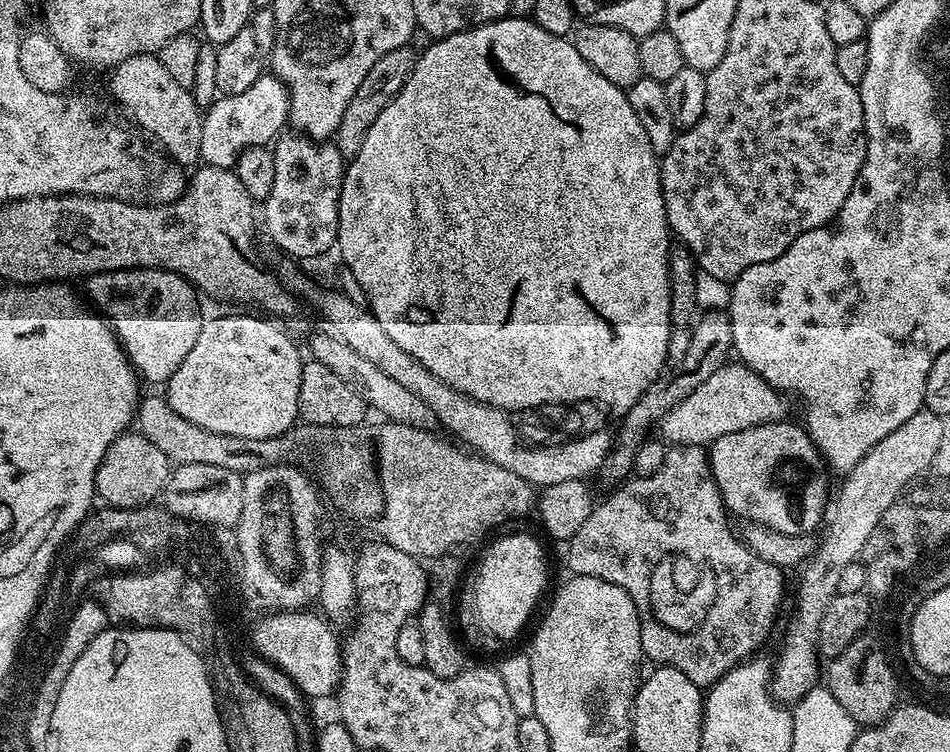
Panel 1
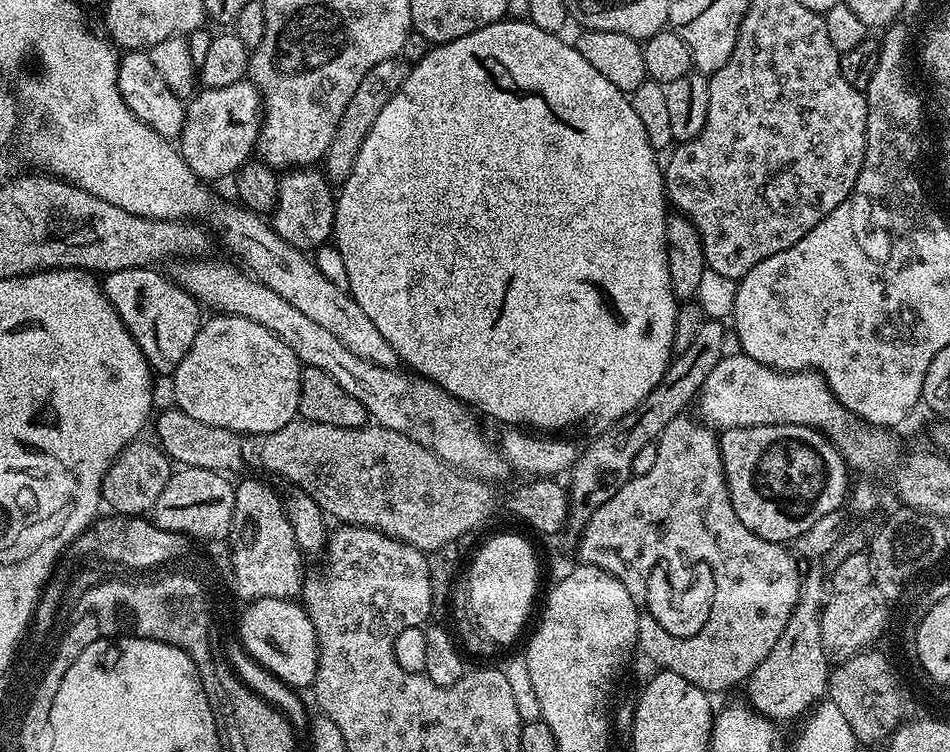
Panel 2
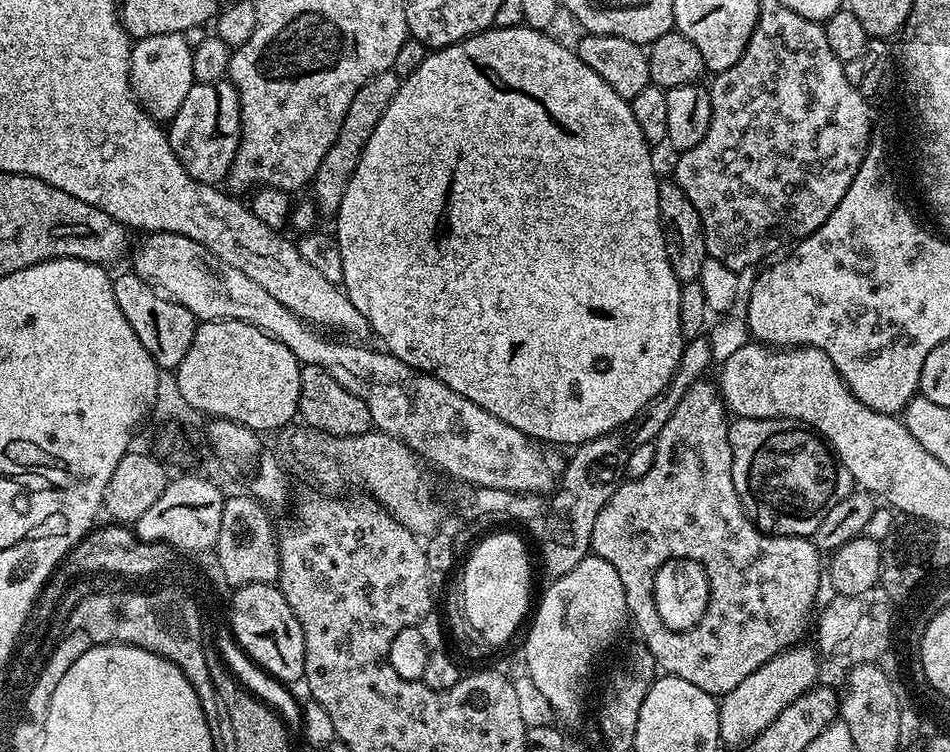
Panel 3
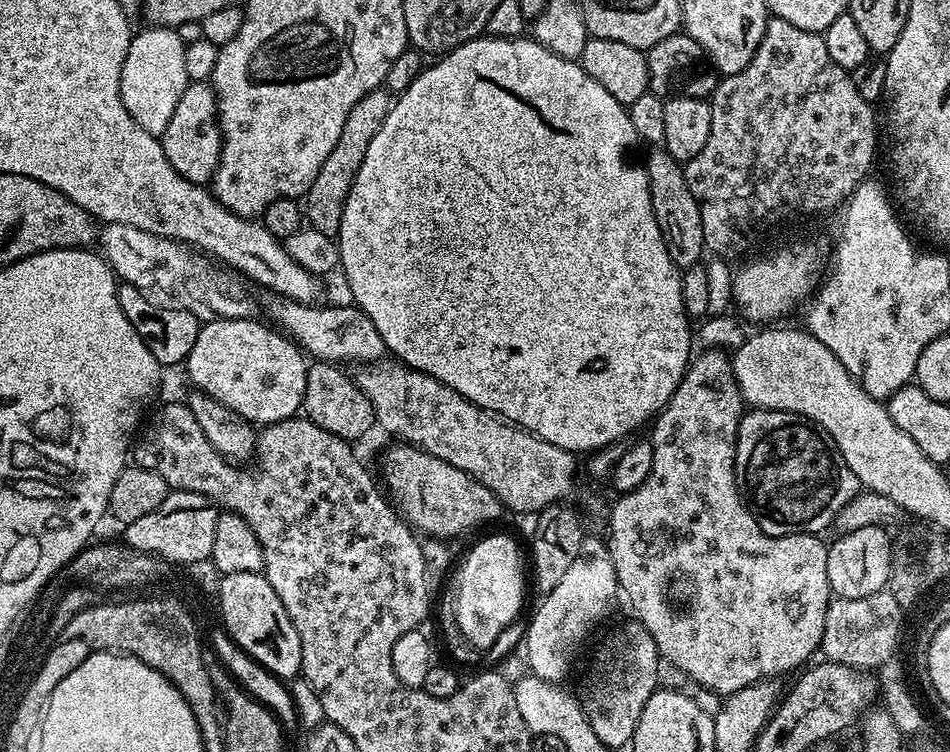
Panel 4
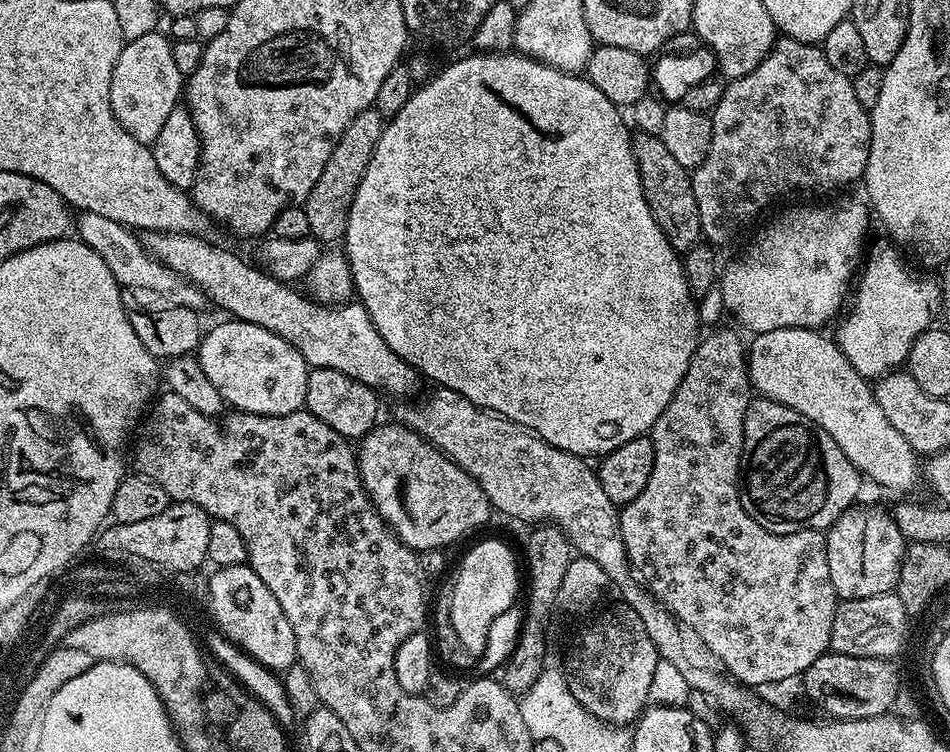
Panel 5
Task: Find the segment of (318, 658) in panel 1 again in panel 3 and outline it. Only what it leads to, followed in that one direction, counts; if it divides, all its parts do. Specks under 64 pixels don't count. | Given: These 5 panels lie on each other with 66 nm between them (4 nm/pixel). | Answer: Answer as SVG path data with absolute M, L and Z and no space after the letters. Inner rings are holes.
M275 583L246 584L233 592L230 596L230 627L240 647L265 672L281 682L303 681L302 626L298 626L298 618L294 618L290 602L286 602Z

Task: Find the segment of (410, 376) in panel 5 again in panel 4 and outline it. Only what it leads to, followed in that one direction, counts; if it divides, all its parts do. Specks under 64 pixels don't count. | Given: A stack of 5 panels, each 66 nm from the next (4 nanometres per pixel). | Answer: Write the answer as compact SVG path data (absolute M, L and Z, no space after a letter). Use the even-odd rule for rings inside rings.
M269 295L267 319L293 344L309 357L320 362L375 362L385 355L386 349L374 322L355 306L348 308L320 308L319 303L303 304L285 296Z

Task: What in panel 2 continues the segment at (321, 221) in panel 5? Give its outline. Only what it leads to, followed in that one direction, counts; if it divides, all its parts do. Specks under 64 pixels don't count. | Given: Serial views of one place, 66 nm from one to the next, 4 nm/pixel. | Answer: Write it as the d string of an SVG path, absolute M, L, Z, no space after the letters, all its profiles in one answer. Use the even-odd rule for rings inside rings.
M401 58L378 62L378 66L374 66L374 70L366 74L366 78L362 78L350 102L346 102L342 122L338 122L338 130L334 130L334 139L330 141L322 161L322 171L333 185L339 186L346 178L350 178L350 170L354 170L354 162L358 162L358 150L362 150L362 142L366 142L366 134L374 130L374 122L378 122L378 114L382 114L386 102L390 102L390 98L394 98L396 91L403 86L409 71L410 64Z

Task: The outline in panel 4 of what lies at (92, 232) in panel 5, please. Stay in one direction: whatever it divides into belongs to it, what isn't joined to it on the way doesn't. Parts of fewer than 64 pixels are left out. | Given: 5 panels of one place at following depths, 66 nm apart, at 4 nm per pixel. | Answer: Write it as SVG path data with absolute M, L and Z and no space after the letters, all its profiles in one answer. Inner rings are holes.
M104 224L98 232L98 248L115 272L117 281L138 290L154 306L166 310L186 310L190 314L194 314L196 319L201 322L250 320L257 315L256 300L239 284L239 282L241 283L239 279L220 273L221 269L207 255L193 250L187 244L181 244L178 240L150 234L146 230L138 230L138 226L129 224Z

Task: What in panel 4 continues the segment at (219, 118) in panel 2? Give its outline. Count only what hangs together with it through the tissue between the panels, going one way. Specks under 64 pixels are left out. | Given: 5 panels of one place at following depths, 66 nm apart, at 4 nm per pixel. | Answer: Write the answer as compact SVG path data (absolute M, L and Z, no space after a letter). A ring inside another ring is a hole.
M189 83L182 98L178 98L178 106L174 106L174 115L170 118L164 135L160 137L160 145L166 152L167 161L182 178L195 184L207 185L220 161L221 143L215 92L207 83Z

